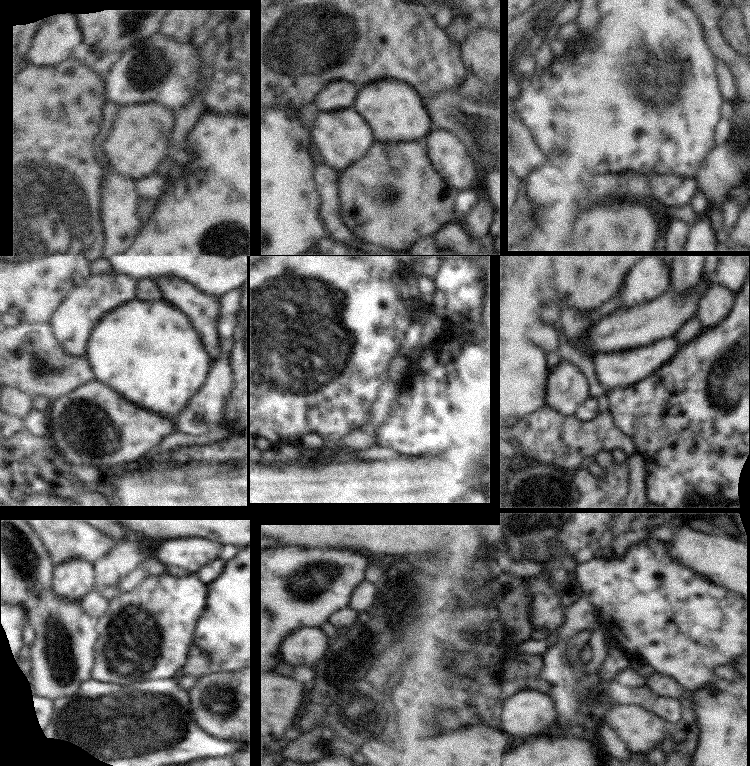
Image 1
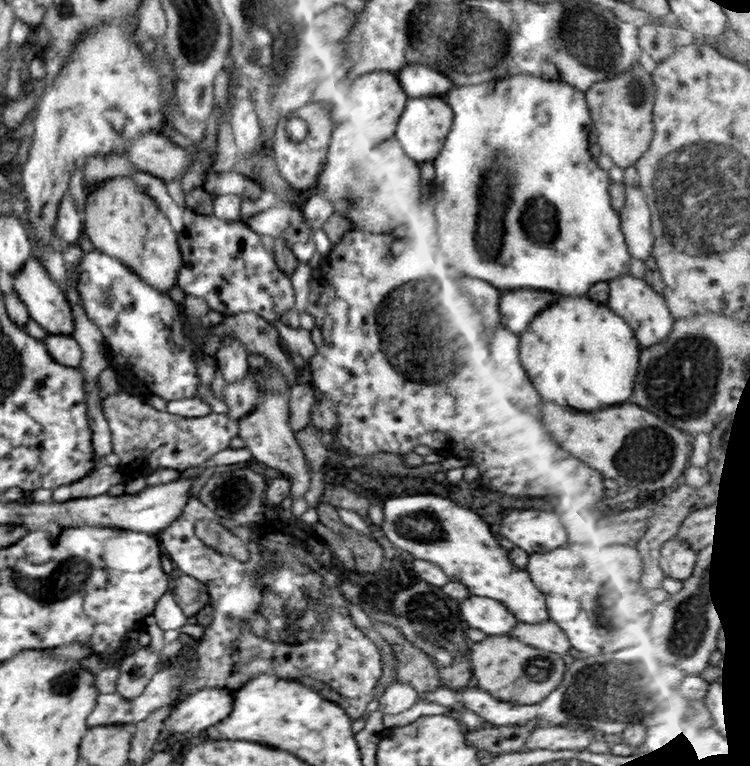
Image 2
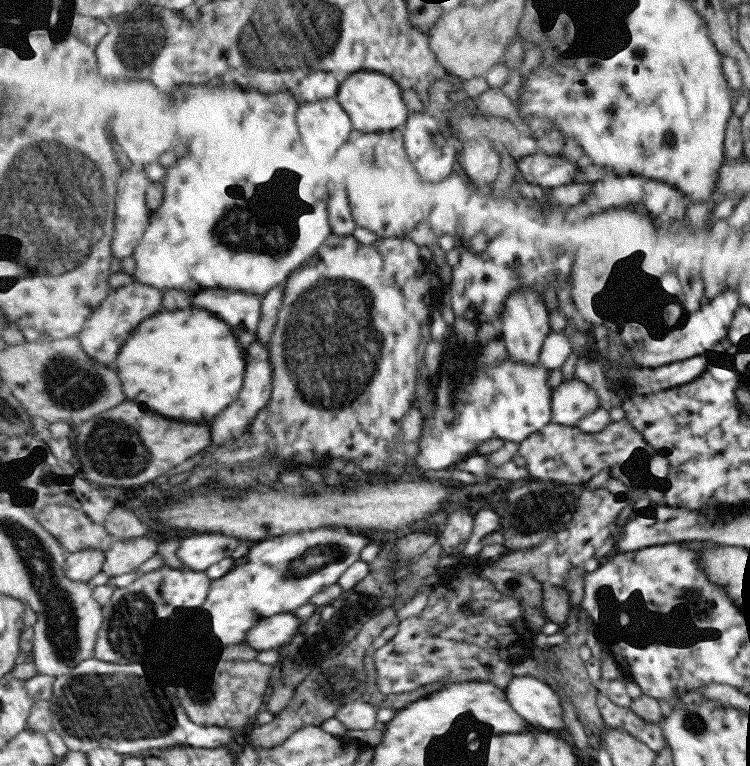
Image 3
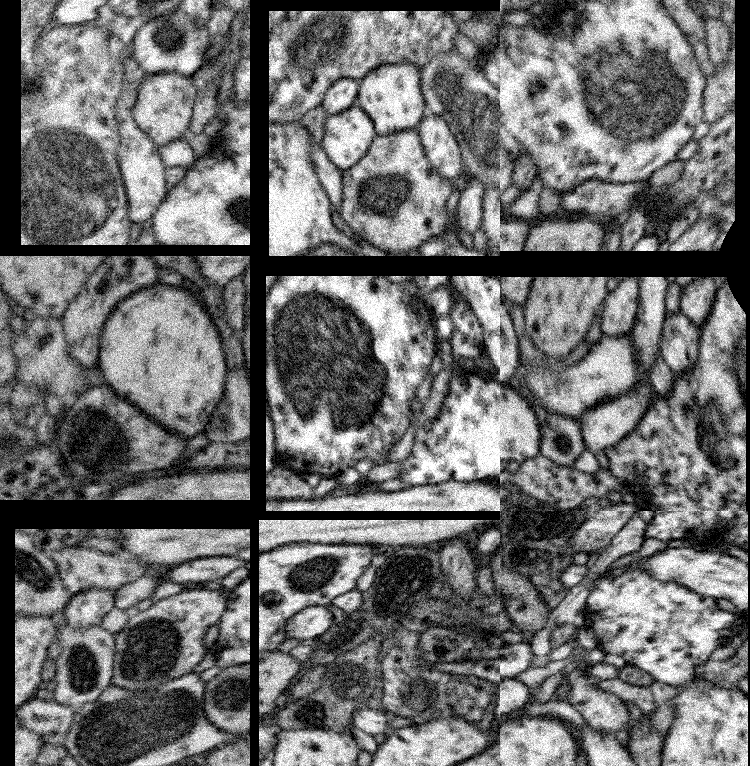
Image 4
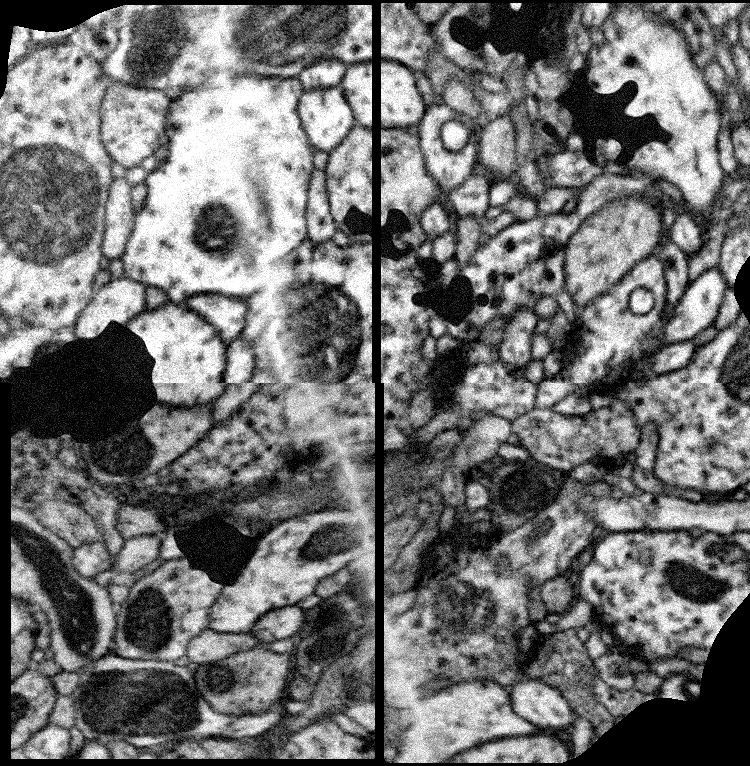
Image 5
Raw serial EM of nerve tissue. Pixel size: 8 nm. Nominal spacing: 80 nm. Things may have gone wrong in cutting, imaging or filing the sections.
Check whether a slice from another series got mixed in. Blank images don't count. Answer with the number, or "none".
none

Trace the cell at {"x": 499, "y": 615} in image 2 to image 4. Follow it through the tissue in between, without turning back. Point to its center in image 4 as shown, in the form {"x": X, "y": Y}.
{"x": 312, "y": 623}

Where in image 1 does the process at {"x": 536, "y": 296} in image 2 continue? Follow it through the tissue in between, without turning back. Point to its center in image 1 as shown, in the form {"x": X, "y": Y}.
{"x": 204, "y": 308}

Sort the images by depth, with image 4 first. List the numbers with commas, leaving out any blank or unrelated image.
4, 1, 3, 5, 2

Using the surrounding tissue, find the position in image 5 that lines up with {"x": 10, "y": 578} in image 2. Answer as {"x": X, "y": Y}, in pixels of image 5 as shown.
{"x": 741, "y": 576}

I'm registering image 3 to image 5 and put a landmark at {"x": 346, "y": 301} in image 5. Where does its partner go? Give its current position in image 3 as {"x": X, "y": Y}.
{"x": 368, "y": 296}

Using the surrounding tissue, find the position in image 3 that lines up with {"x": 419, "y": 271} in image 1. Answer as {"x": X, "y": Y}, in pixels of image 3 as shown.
{"x": 436, "y": 265}

